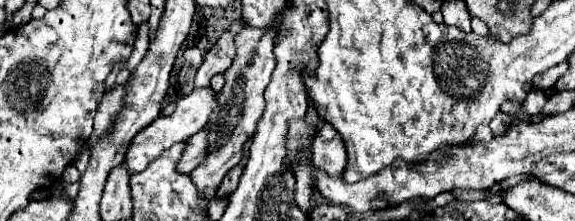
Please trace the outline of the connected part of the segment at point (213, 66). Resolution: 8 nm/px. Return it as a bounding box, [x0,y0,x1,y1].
[195,20,243,88]

